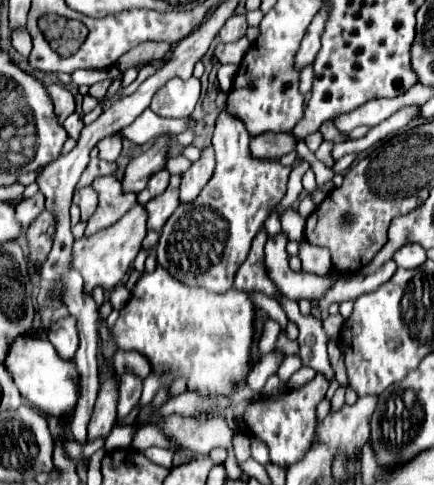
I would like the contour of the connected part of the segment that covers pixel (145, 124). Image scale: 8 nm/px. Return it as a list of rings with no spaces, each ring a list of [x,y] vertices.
[[[146,109],[132,125],[124,127],[124,129],[118,131],[117,135],[126,139],[126,141],[130,141],[130,143],[134,143],[134,145],[146,145],[154,137],[158,137],[160,133],[180,135],[194,125],[195,121],[190,118],[164,119],[164,117],[156,117],[150,109]]]

